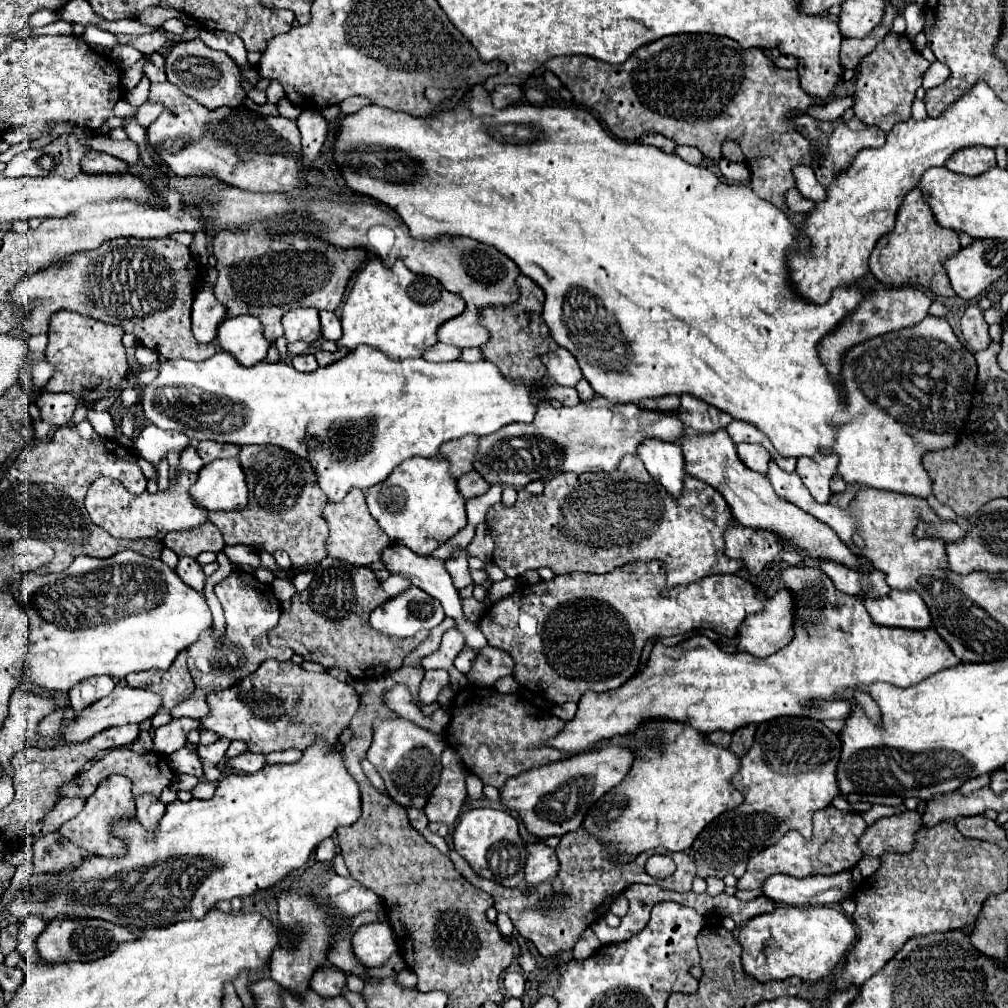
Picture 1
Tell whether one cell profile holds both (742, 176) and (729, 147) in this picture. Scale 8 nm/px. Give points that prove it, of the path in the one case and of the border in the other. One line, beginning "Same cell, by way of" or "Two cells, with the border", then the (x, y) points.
Two cells, with the border (721, 156), (728, 158), (729, 160), (732, 160), (736, 163), (746, 163)

